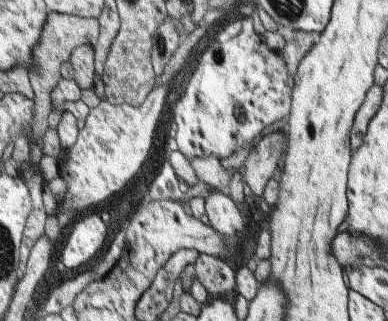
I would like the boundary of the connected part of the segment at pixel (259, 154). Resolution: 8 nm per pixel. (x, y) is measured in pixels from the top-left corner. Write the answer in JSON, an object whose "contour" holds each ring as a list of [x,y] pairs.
{"contour":[[[283,132],[264,135],[237,170],[245,185],[249,186],[251,193],[256,196],[261,196],[266,181],[269,181],[270,177],[275,177],[273,171],[277,169],[281,153],[284,153],[283,145],[285,145]]]}

